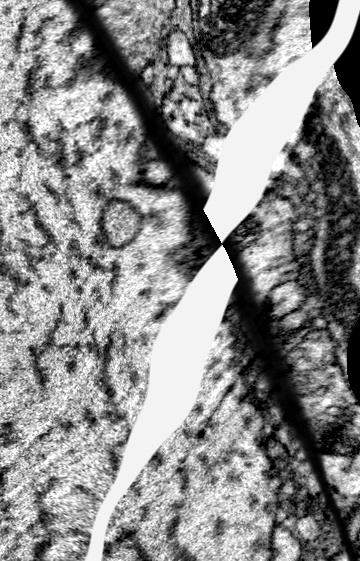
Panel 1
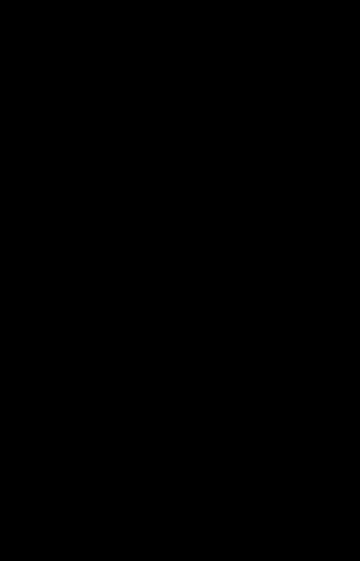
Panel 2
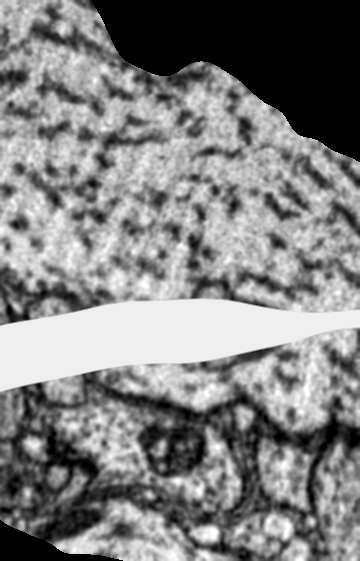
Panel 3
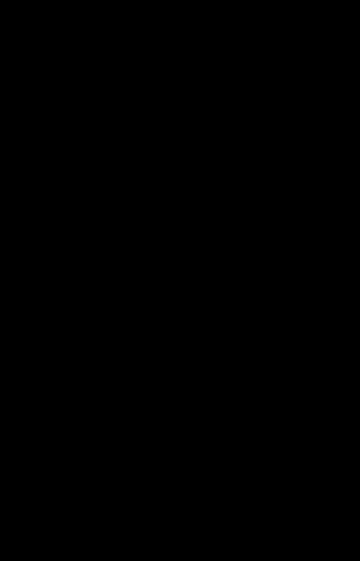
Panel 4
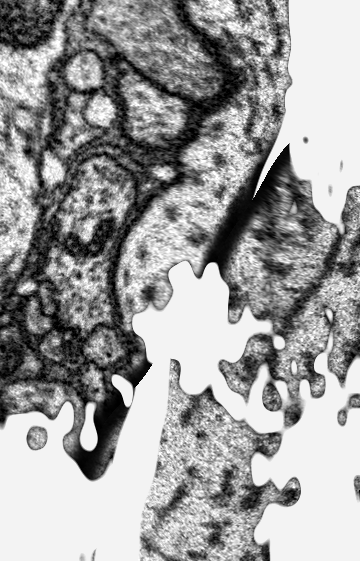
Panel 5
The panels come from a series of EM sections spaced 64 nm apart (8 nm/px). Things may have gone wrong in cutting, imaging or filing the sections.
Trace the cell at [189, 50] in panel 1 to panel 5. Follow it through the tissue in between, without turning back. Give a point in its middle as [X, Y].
[84, 74]

